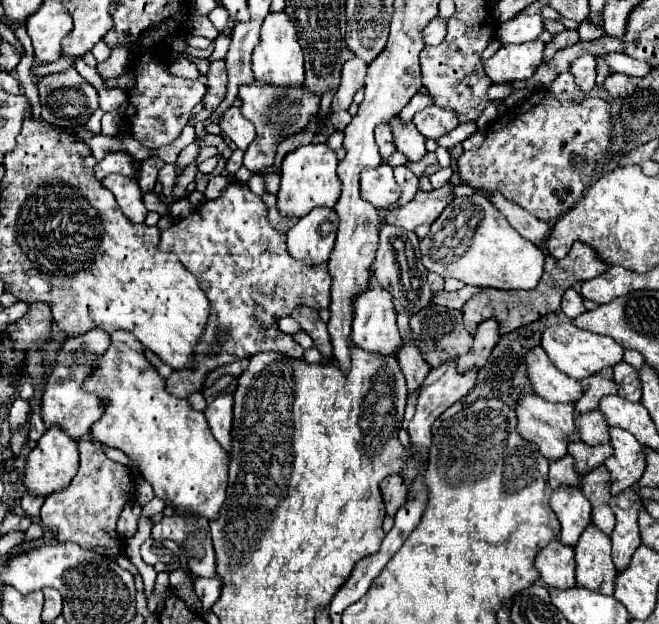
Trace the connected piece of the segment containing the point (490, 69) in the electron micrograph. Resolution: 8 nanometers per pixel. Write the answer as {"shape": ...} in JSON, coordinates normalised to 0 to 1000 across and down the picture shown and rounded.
{"shape":[[[804,64],[795,71],[762,71],[759,80],[734,103],[747,131],[777,131],[804,125],[822,103],[822,83],[829,71]]]}

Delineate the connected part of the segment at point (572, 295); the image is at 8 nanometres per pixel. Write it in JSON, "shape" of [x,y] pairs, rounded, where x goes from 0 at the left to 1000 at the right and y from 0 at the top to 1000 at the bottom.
{"shape":[[[862,465],[856,474],[853,474],[853,500],[862,506],[862,510],[874,510],[880,503],[889,500],[886,487],[883,487],[883,474],[874,468],[874,465]]]}

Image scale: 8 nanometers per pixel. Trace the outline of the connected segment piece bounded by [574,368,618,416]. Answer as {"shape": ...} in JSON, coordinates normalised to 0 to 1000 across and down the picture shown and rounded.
{"shape":[[[917,590],[910,596],[886,606],[883,615],[886,615],[886,635],[874,644],[874,657],[871,657],[874,667],[904,657],[914,635],[938,631],[938,619],[932,615],[932,606],[929,606],[929,590]]]}

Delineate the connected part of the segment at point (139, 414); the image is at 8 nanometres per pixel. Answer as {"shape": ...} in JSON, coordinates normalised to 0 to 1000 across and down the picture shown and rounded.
{"shape":[[[179,529],[170,535],[170,554],[131,612],[137,628],[155,631],[161,638],[161,660],[140,683],[140,699],[167,718],[182,718],[209,747],[222,772],[231,776],[234,792],[258,808],[267,824],[297,824],[313,827],[316,833],[328,833],[343,801],[346,724],[331,715],[331,705],[322,699],[307,660],[294,657],[285,641],[258,635],[252,628],[249,606],[240,603],[237,590],[219,574],[215,561],[219,554],[197,532]]]}

